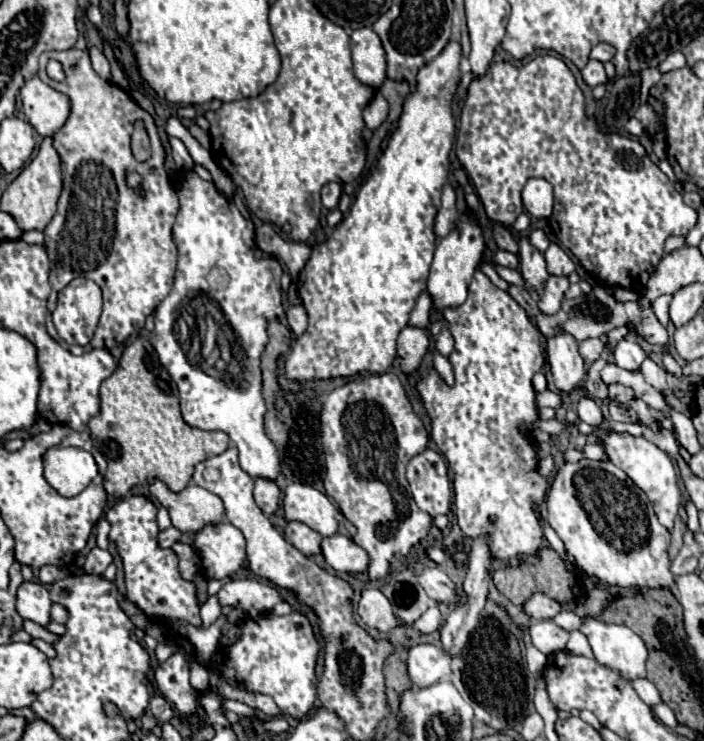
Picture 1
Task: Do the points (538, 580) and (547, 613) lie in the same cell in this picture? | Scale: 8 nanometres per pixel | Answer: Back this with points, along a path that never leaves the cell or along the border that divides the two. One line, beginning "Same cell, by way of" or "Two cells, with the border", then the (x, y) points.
Two cells, with the border (523, 608), (524, 603), (532, 595), (541, 592), (555, 599), (558, 603), (563, 604)

